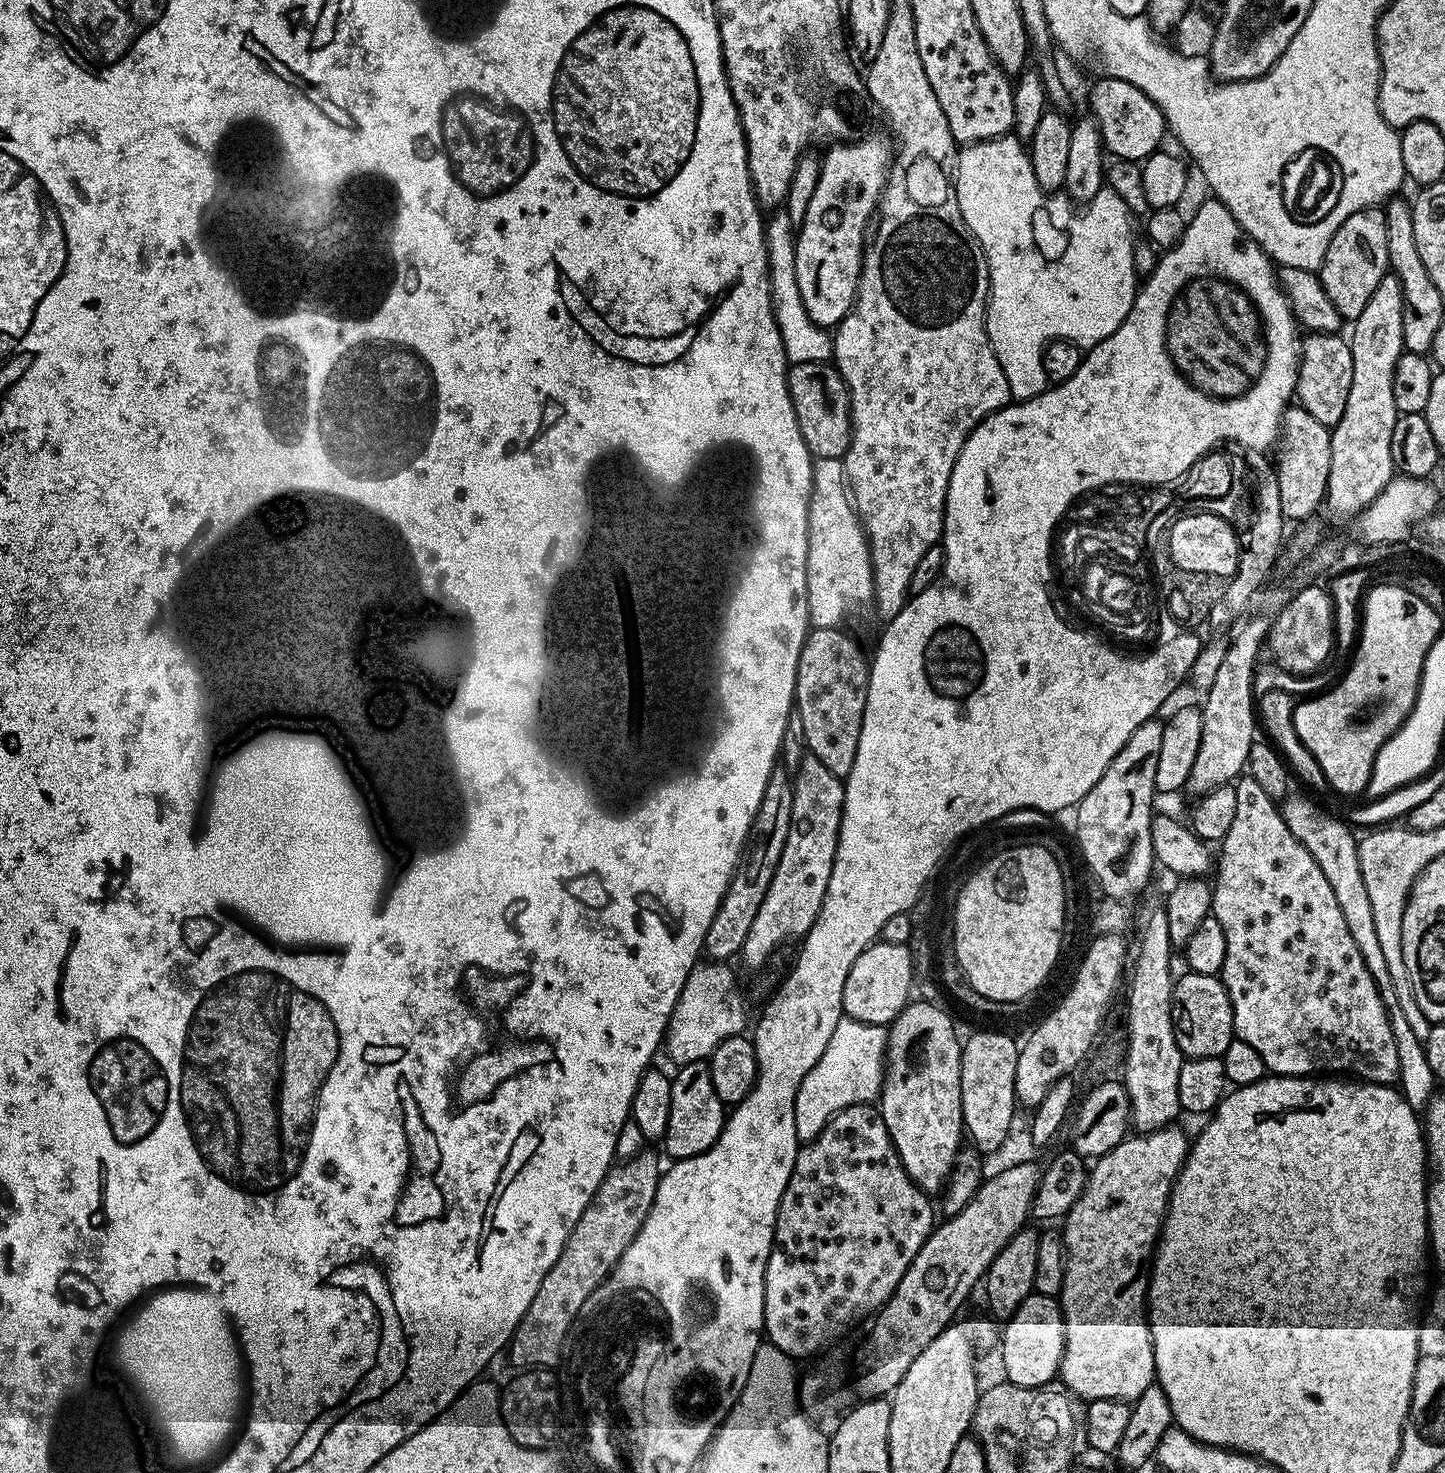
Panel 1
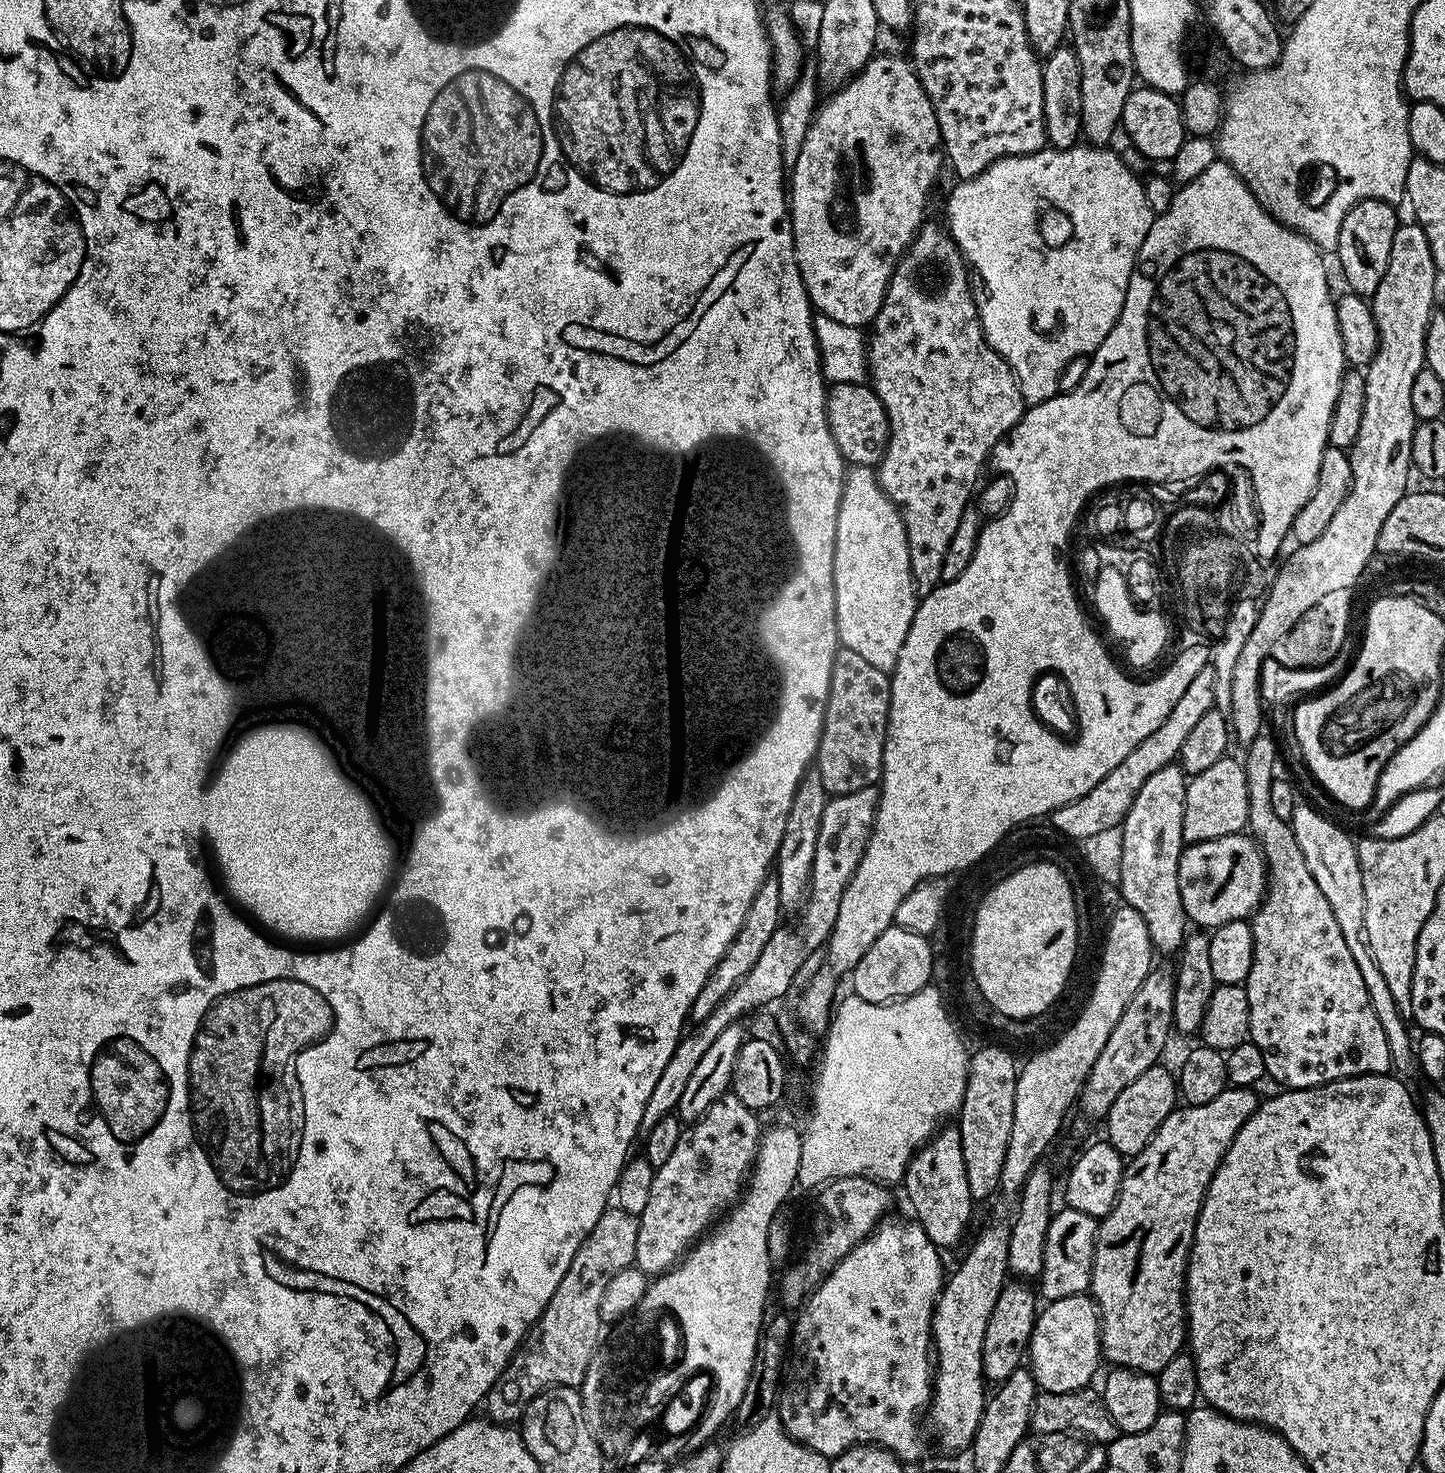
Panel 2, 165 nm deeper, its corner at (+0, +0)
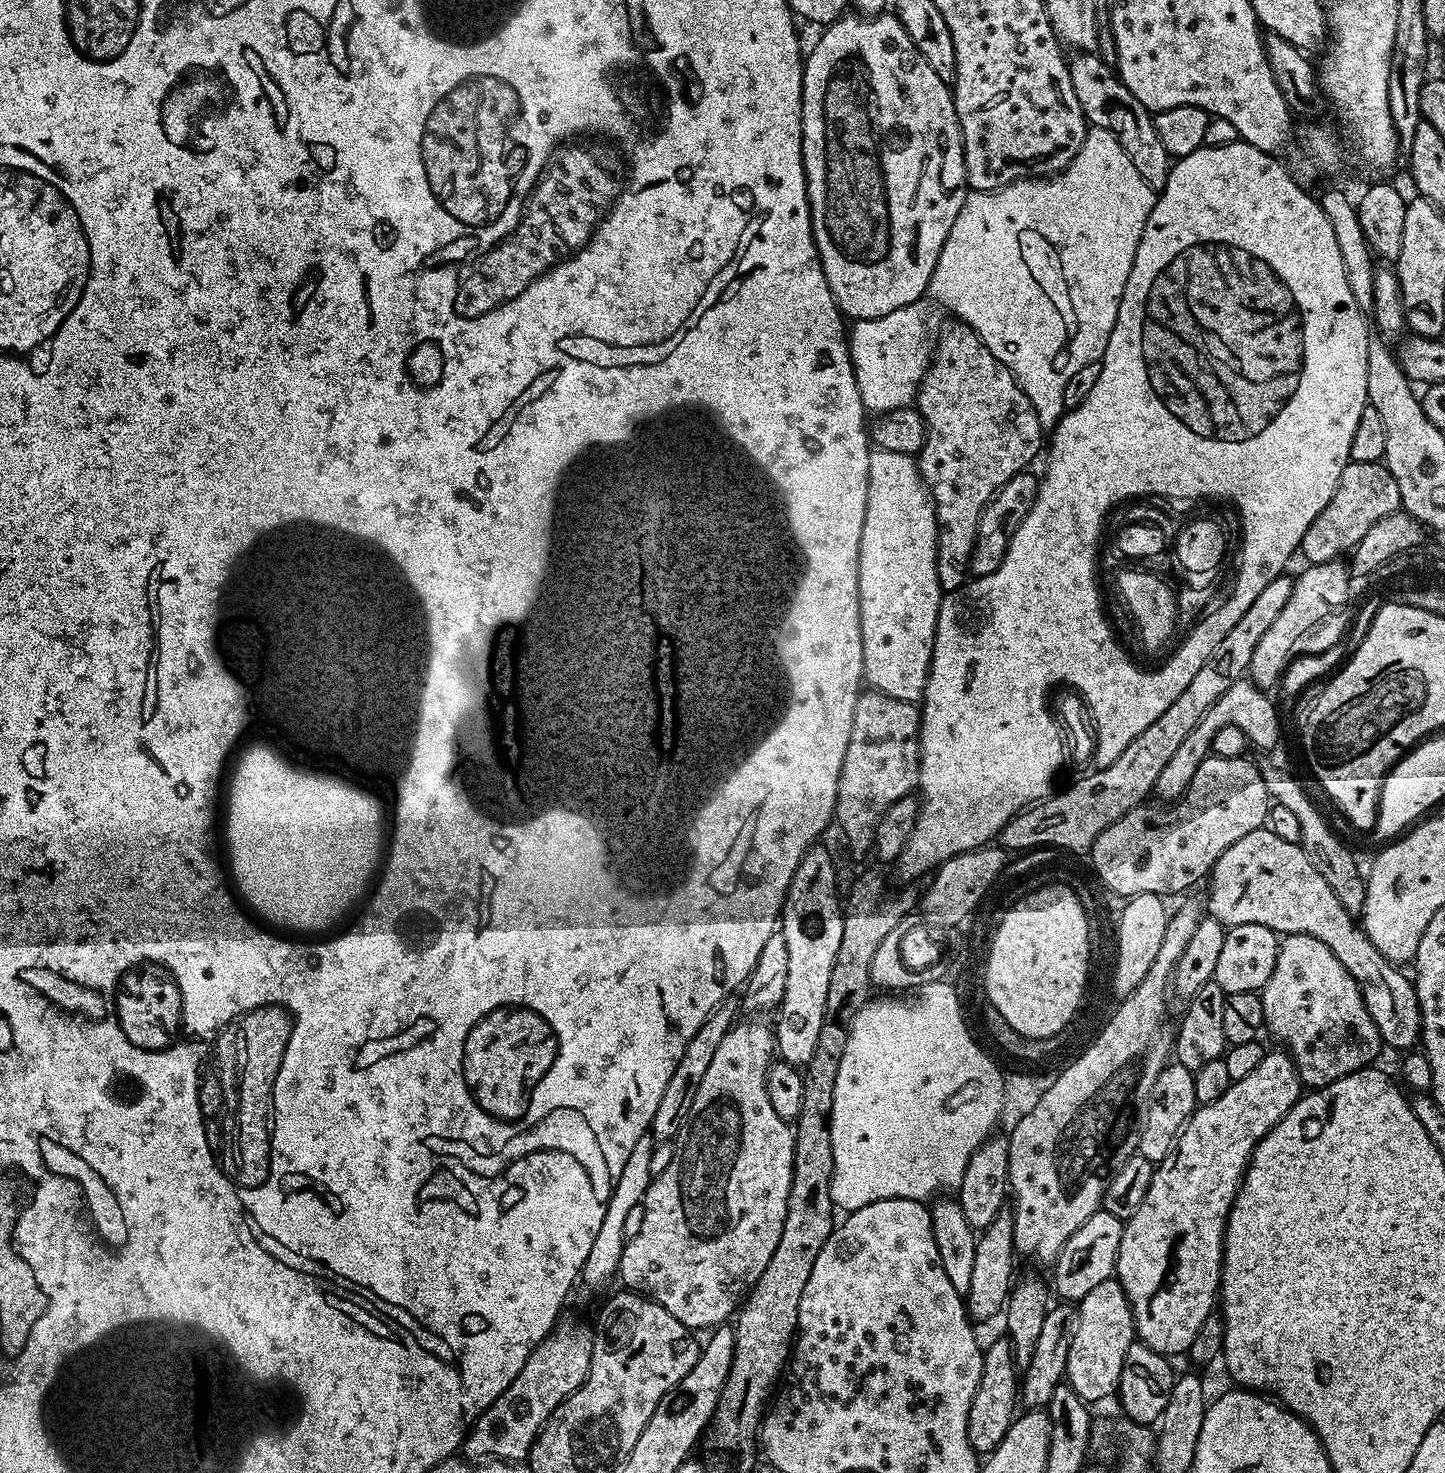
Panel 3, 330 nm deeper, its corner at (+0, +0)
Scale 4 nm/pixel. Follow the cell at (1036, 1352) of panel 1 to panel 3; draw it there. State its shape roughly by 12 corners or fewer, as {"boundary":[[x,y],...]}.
{"boundary":[[1120,1281],[1078,1301],[1066,1383],[1085,1402],[1117,1395],[1137,1339]]}

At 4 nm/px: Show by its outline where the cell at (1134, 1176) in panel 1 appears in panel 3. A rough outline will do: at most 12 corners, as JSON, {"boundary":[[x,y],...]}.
{"boundary":[[1296,1064],[1201,1104],[1124,1225],[1139,1343],[1183,1357],[1218,1304],[1252,1151]]}

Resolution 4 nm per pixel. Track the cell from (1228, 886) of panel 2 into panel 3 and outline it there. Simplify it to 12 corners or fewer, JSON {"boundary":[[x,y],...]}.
{"boundary":[[1267,826],[1210,873],[1224,927],[1306,933],[1360,987],[1380,1039],[1422,1036],[1416,985],[1300,844]]}

